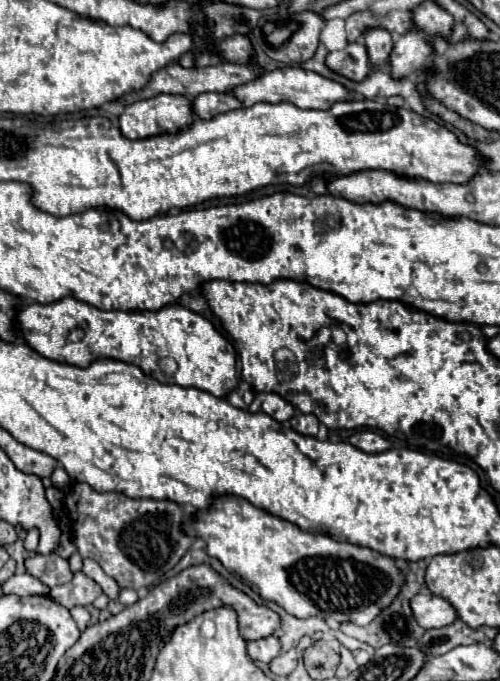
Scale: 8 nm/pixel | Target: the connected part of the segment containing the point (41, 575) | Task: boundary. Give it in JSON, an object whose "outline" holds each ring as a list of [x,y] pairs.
{"outline":[[[32,555],[24,561],[24,567],[26,573],[40,579],[48,587],[56,587],[72,579],[70,565],[60,555]]]}

